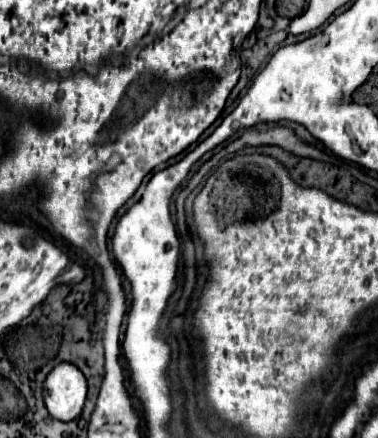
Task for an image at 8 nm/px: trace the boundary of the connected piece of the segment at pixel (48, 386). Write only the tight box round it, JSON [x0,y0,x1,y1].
[44,362,86,420]

